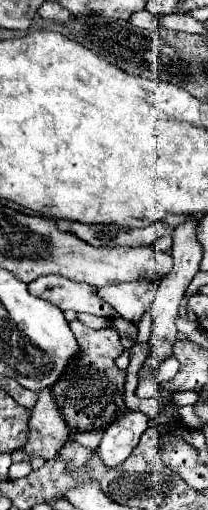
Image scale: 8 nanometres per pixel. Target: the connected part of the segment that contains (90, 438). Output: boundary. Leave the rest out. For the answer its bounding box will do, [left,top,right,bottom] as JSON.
[73,428,105,448]

